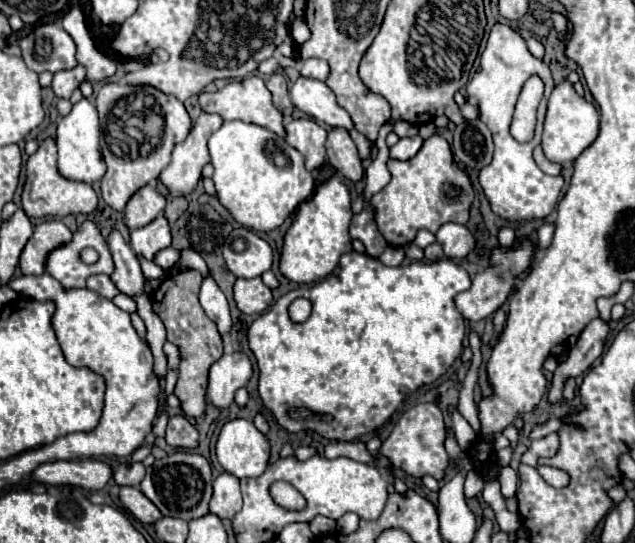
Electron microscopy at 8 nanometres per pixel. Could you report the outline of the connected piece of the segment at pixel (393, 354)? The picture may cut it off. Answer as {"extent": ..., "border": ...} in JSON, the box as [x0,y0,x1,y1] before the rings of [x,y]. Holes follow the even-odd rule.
{"extent":[248,254,468,440],"border":[[[344,254],[334,274],[326,276],[310,288],[296,288],[284,294],[248,328],[248,346],[260,370],[258,394],[264,406],[272,410],[278,424],[288,432],[314,430],[328,440],[356,440],[364,434],[376,432],[396,412],[396,408],[408,394],[438,380],[460,356],[466,326],[462,314],[454,304],[454,298],[468,288],[468,272],[448,258],[432,264],[410,262],[390,267],[366,254]],[[298,296],[306,296],[312,302],[312,314],[302,324],[292,322],[288,316],[288,306]],[[294,406],[332,414],[334,420],[292,420],[286,412]]]}

